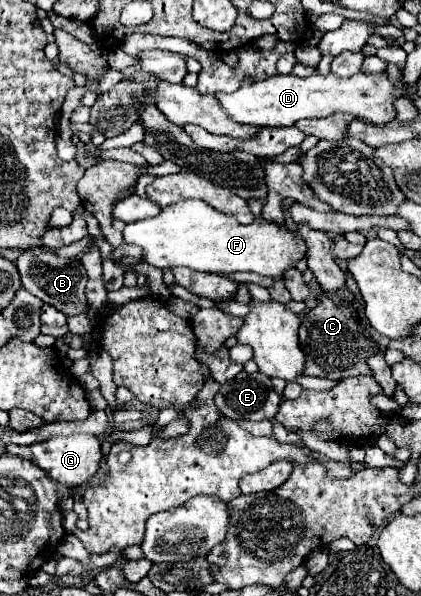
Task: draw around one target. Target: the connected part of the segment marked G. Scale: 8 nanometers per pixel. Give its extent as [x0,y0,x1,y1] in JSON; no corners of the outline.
[31,433,103,487]

